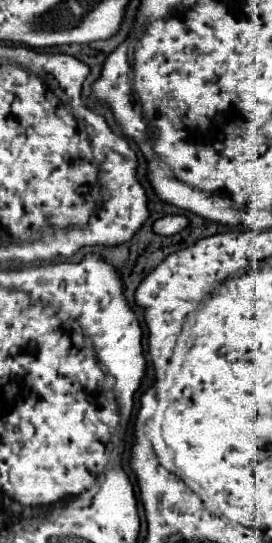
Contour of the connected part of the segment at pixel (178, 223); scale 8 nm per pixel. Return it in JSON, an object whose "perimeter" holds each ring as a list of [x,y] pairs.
{"perimeter":[[[168,214],[168,216],[154,222],[154,232],[172,236],[172,234],[178,234],[180,230],[188,228],[188,224],[190,224],[190,220],[182,214]]]}

